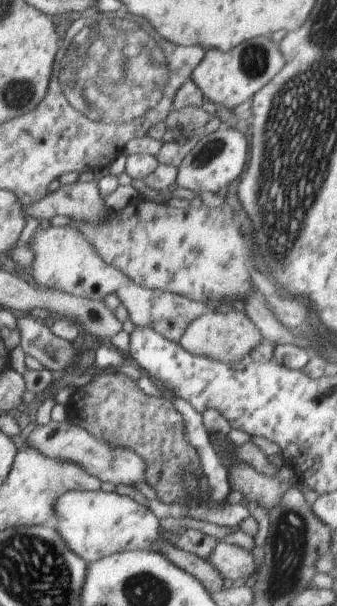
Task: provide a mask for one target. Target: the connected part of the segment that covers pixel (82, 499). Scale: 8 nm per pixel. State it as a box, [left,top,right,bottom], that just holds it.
[53,491,162,563]

